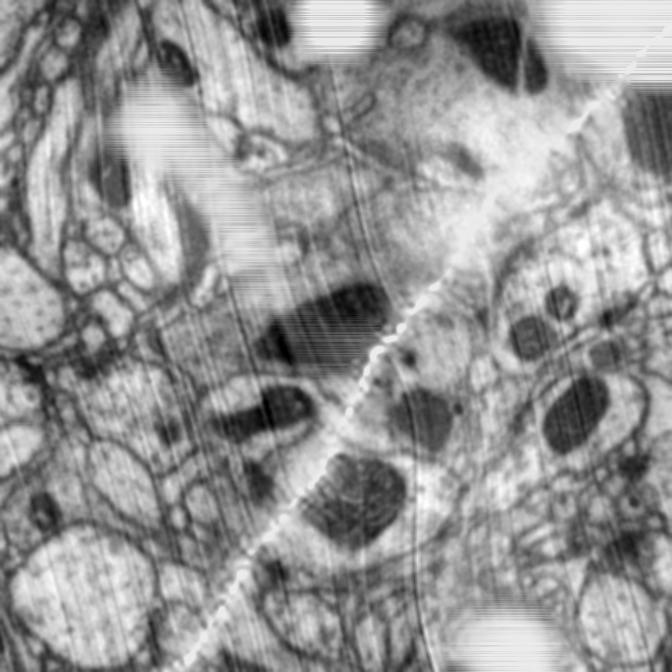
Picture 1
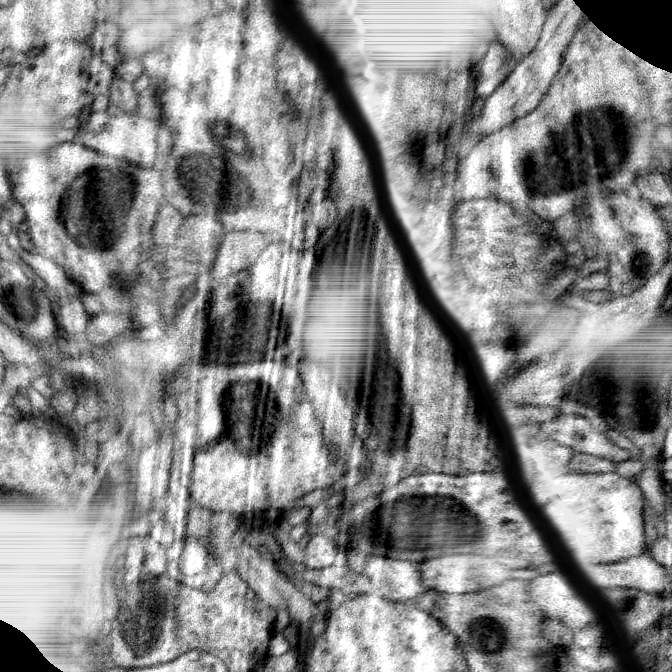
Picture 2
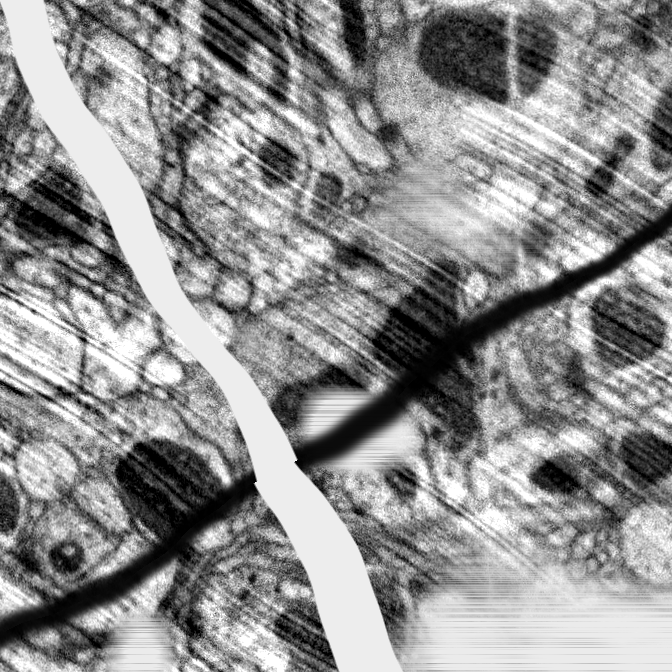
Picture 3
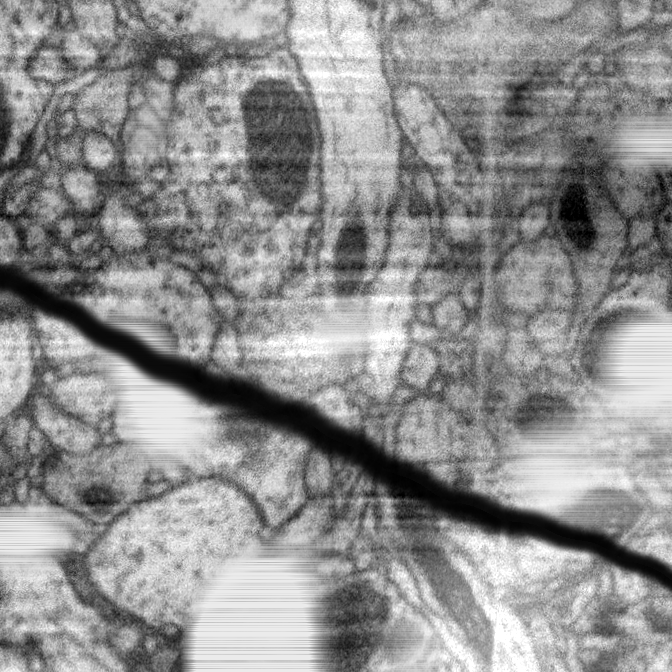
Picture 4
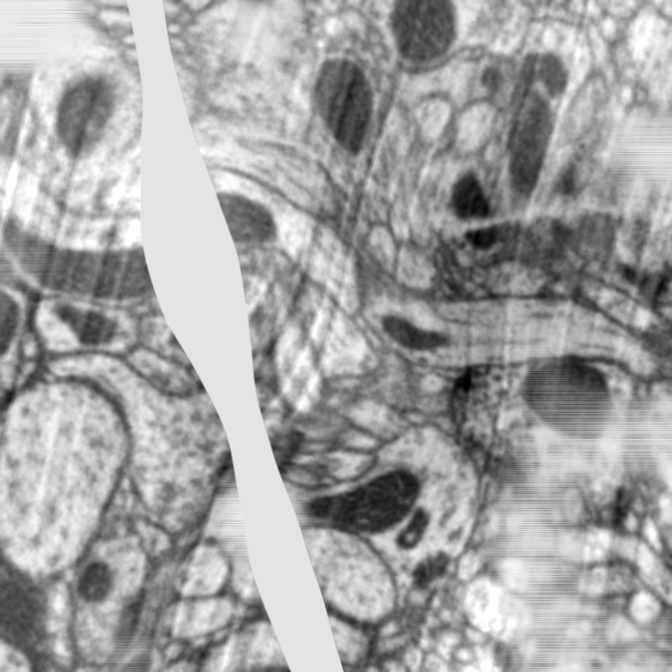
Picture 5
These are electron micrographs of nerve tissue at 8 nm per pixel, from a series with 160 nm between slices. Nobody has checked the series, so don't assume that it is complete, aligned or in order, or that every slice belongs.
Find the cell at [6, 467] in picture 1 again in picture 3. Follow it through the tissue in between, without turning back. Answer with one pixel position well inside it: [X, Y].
[45, 469]

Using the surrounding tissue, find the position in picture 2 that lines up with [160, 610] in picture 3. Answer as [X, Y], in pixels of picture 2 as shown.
[293, 655]

